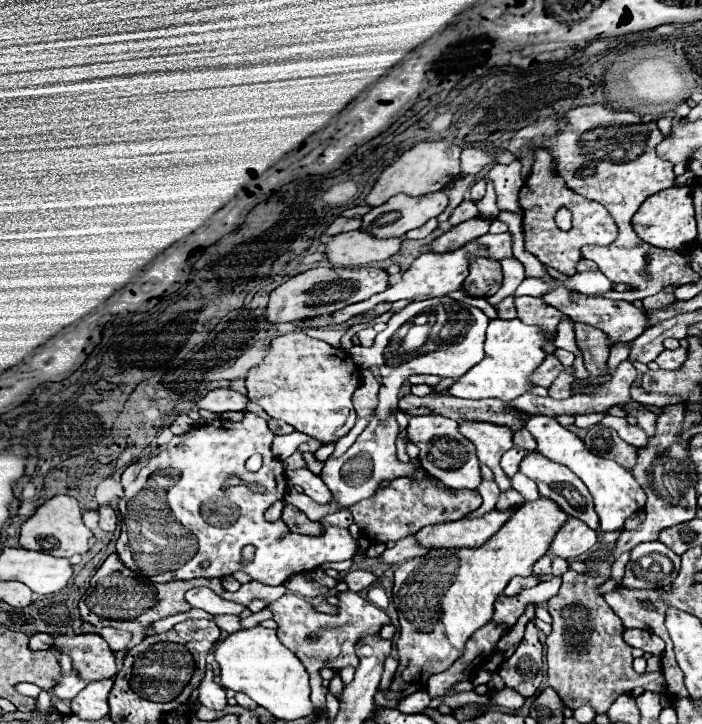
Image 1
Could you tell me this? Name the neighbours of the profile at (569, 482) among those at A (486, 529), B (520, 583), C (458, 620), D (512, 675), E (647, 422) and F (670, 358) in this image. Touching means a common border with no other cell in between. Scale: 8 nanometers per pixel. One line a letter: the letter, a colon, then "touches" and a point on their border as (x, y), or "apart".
A: apart
B: apart
C: touches (556, 504)
D: apart
E: apart
F: apart

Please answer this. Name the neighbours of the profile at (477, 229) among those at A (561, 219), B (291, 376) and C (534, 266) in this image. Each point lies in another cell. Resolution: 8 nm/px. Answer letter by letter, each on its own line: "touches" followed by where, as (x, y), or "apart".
A: apart
B: apart
C: apart

